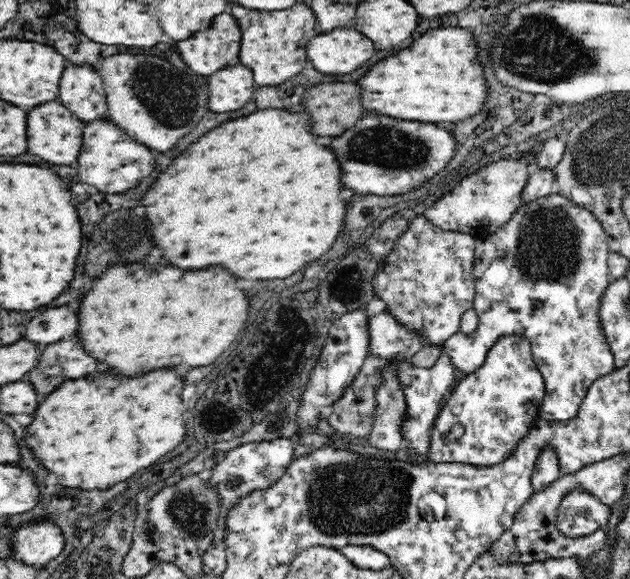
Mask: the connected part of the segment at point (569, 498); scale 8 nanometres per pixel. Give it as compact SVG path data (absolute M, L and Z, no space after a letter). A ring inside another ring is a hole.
M568 490L559 502L557 508L556 526L557 530L568 538L582 538L604 528L610 520L610 505L604 504L596 494L588 493L588 490Z

